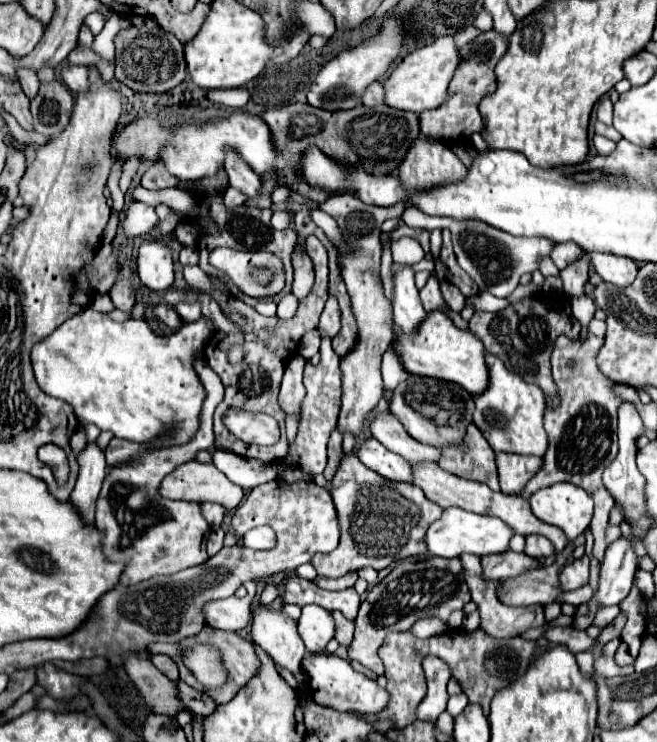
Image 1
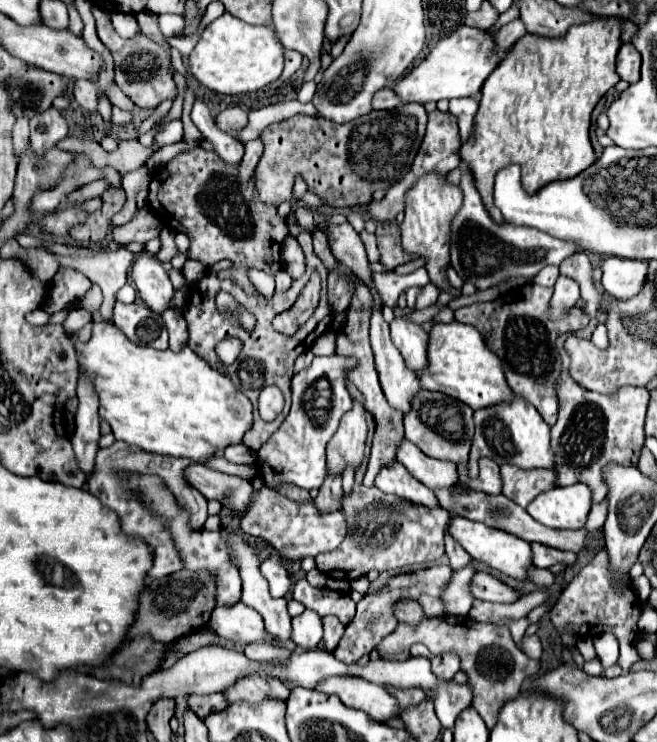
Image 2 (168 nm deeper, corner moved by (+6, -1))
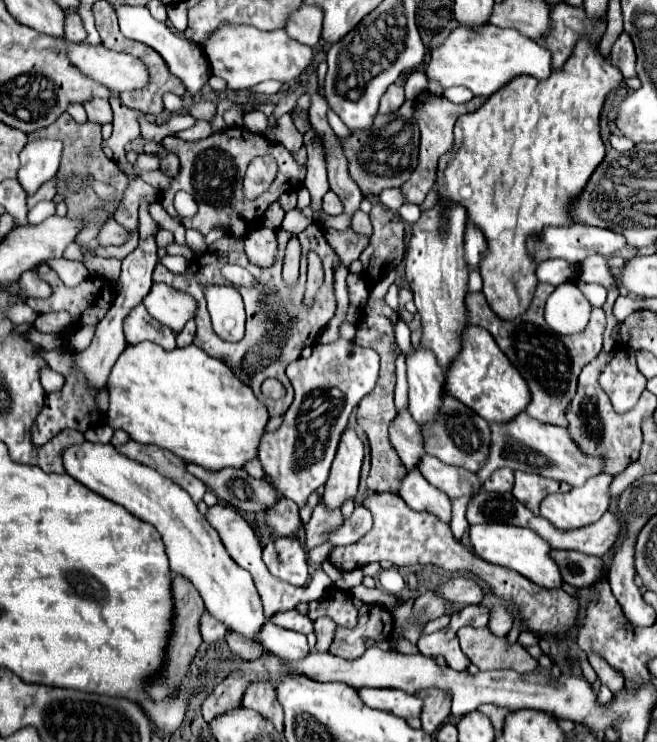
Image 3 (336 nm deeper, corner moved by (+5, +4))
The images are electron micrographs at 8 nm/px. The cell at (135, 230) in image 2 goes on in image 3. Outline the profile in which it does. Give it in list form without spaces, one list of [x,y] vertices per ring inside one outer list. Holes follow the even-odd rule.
[[[110,219],[98,233],[98,243],[100,245],[122,245],[128,239],[128,231],[118,225],[114,219]]]

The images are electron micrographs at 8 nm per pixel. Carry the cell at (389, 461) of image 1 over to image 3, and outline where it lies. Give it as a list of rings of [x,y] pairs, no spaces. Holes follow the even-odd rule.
[[[408,471],[406,477],[402,479],[402,487],[398,495],[408,503],[410,509],[414,511],[428,511],[436,515],[440,521],[450,523],[452,517],[452,503],[446,493],[440,489],[432,487],[420,471]]]

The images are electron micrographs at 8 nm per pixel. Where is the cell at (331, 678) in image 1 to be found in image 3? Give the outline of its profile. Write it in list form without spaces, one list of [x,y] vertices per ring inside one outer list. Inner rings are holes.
[[[362,687],[362,689],[358,689],[358,695],[368,707],[390,711],[402,719],[420,717],[420,713],[422,713],[422,699],[416,695],[404,693],[404,691]]]

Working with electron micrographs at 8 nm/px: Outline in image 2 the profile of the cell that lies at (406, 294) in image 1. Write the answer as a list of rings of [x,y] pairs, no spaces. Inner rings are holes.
[[[395,316],[391,322],[391,340],[407,360],[413,372],[419,372],[427,364],[427,332],[421,324],[411,322],[407,316]]]

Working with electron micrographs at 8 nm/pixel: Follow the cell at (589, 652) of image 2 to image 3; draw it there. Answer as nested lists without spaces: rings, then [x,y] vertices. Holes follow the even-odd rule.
[[[588,653],[587,657],[601,683],[605,684],[613,694],[618,693],[624,687],[622,673],[610,667],[600,655]]]

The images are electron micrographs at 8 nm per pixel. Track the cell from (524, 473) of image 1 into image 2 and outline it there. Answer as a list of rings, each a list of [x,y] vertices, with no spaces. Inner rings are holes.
[[[511,464],[501,466],[501,480],[503,480],[503,494],[517,502],[519,506],[527,508],[527,504],[541,492],[551,490],[551,480],[555,480],[555,472],[551,470],[523,470]]]

